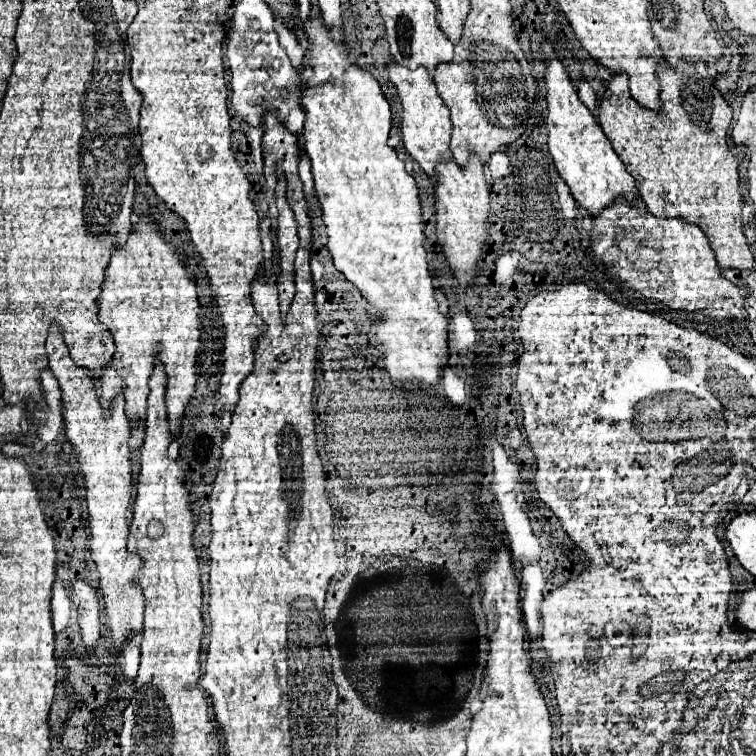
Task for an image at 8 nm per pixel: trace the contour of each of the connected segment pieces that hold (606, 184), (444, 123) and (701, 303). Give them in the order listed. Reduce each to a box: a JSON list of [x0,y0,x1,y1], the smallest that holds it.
[[543,42,639,216],[387,62,451,184],[637,202,747,322]]

